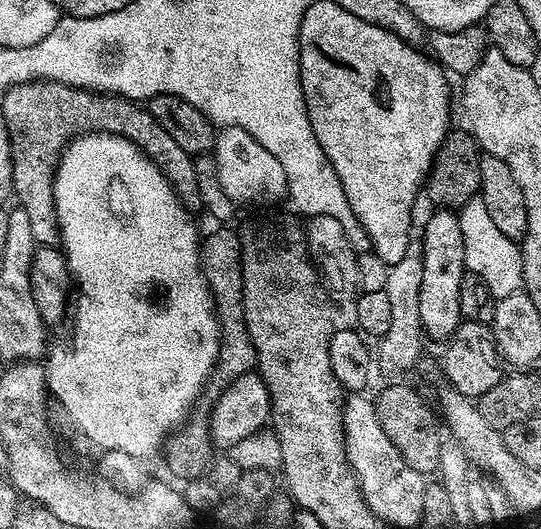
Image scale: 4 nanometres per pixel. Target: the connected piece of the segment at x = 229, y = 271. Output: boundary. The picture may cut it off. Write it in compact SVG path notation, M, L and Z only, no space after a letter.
M219 226L216 232L206 233L201 244L201 263L203 277L211 287L211 297L215 300L215 314L219 318L221 339L219 342L219 360L211 379L207 382L199 399L196 400L186 421L179 425L161 449L161 456L167 462L168 470L181 482L195 480L216 459L217 449L211 440L209 422L211 421L211 407L227 385L232 384L241 374L252 371L256 367L255 347L249 338L249 330L245 326L245 310L243 309L243 259L241 258L240 233L230 232L230 227Z

